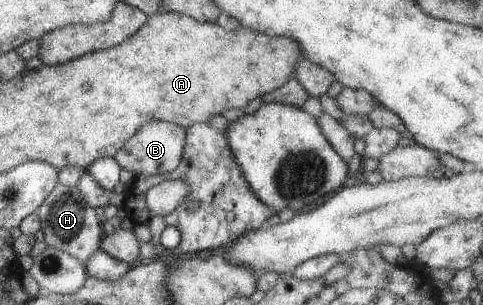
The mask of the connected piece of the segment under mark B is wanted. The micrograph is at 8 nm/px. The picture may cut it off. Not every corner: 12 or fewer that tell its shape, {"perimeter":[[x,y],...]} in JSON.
{"perimeter":[[145,123],[114,155],[135,177],[171,173],[187,130]]}

